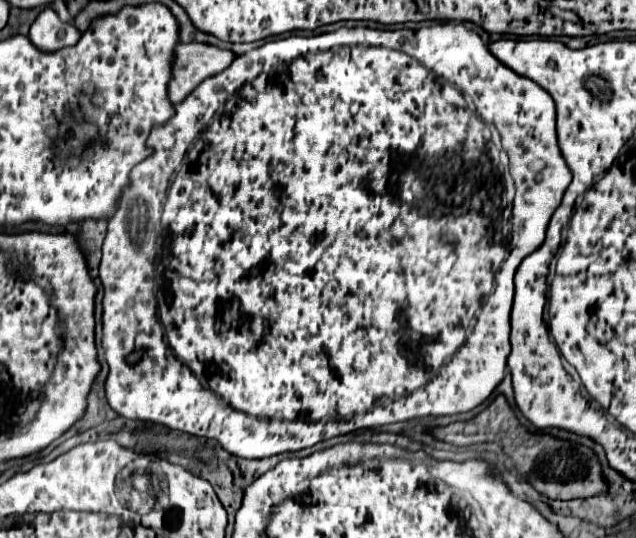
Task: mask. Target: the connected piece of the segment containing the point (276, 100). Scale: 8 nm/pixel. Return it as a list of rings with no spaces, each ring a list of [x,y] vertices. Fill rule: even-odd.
[[[435,24],[419,30],[381,30],[357,26],[339,28],[335,32],[325,32],[309,38],[291,36],[285,40],[273,40],[237,56],[233,64],[221,74],[203,80],[181,104],[175,104],[175,116],[167,124],[153,128],[147,142],[155,150],[155,154],[133,168],[131,188],[123,194],[117,212],[107,224],[103,258],[99,266],[99,278],[105,292],[101,342],[109,364],[105,396],[109,406],[117,414],[129,420],[151,420],[173,430],[213,438],[233,456],[267,458],[281,452],[297,452],[315,446],[317,442],[361,428],[405,422],[421,416],[461,414],[487,400],[497,388],[497,384],[503,380],[507,370],[507,356],[511,352],[509,312],[515,294],[513,276],[521,260],[543,244],[547,224],[557,206],[561,204],[563,194],[571,182],[571,170],[567,168],[565,158],[561,156],[561,148],[557,144],[553,98],[545,90],[537,88],[537,84],[533,84],[529,78],[517,76],[511,68],[505,68],[505,64],[501,64],[489,52],[487,44],[477,32],[467,30],[461,24]],[[500,134],[503,150],[509,154],[509,170],[515,184],[509,254],[507,242],[499,240],[499,232],[497,240],[493,240],[493,228],[497,228],[497,220],[499,216],[503,216],[503,208],[495,206],[495,196],[491,196],[489,192],[489,184],[499,168],[499,150],[493,148],[491,141],[498,140],[497,136]],[[445,156],[449,156],[449,168],[441,164]],[[457,172],[465,172],[465,176],[469,176],[471,172],[471,178],[477,182],[477,192],[473,180],[469,180],[469,192],[473,194],[467,196],[465,192],[457,192]],[[157,224],[161,250],[157,258],[156,283]]]

